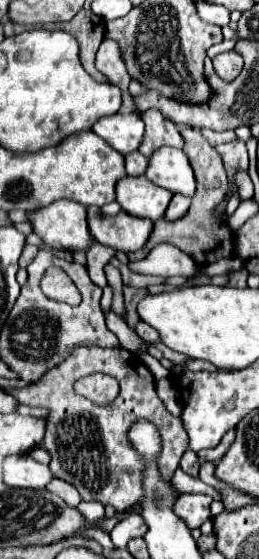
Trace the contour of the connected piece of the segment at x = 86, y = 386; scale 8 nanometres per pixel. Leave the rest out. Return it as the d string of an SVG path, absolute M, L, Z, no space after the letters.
M93 373L93 375L79 379L79 383L75 383L75 391L79 391L79 395L91 399L93 403L109 405L119 395L119 383L111 375Z

